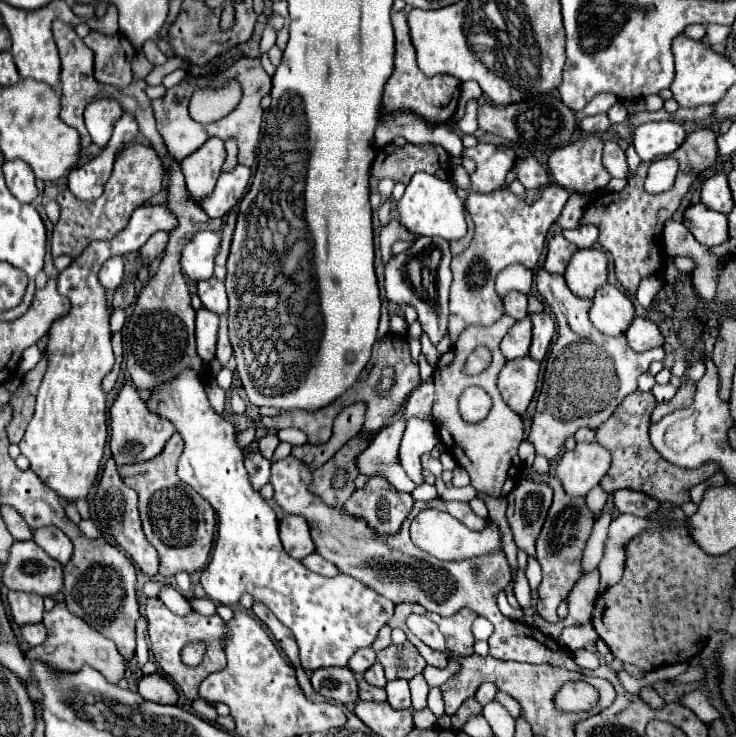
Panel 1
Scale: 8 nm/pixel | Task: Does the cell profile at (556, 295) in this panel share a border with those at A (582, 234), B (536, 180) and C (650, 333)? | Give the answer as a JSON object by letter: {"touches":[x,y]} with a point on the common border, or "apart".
{"A":"apart","B":"apart","C":{"touches":[637,350]}}

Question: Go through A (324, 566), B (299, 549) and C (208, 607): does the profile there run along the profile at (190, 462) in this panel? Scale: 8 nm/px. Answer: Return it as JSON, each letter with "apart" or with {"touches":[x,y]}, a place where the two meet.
{"A":{"touches":[317,572]},"B":{"touches":[283,546]},"C":{"touches":[211,599]}}

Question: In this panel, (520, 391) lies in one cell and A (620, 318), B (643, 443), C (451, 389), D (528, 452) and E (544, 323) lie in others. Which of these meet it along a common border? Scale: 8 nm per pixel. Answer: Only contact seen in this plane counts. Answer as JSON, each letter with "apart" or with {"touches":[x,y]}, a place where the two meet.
{"A":"apart","B":"apart","C":{"touches":[501,394]},"D":"apart","E":{"touches":[533,358]}}

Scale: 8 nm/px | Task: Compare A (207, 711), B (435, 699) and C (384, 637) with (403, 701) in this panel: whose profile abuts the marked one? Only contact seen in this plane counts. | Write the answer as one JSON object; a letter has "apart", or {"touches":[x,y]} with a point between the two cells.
{"A":"apart","B":"apart","C":"apart"}

